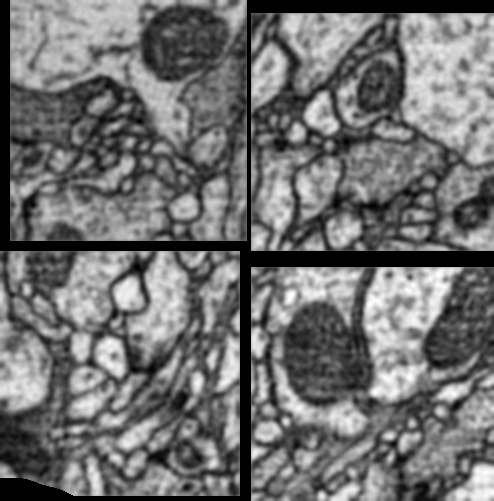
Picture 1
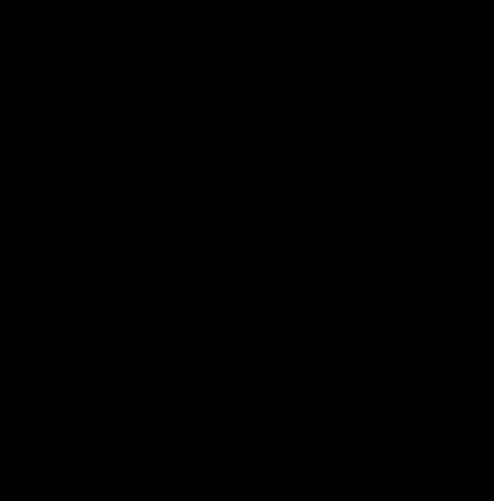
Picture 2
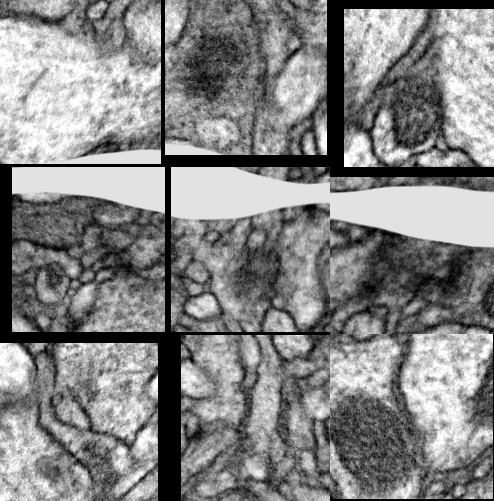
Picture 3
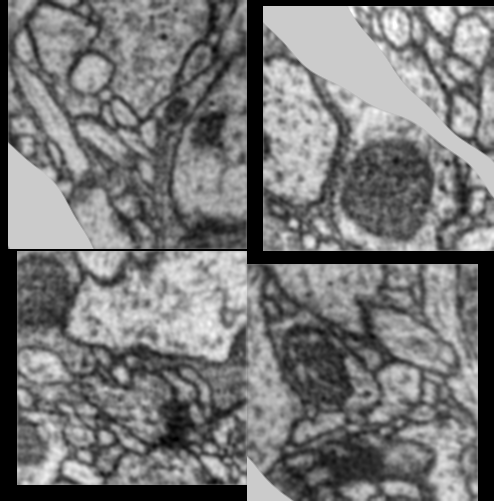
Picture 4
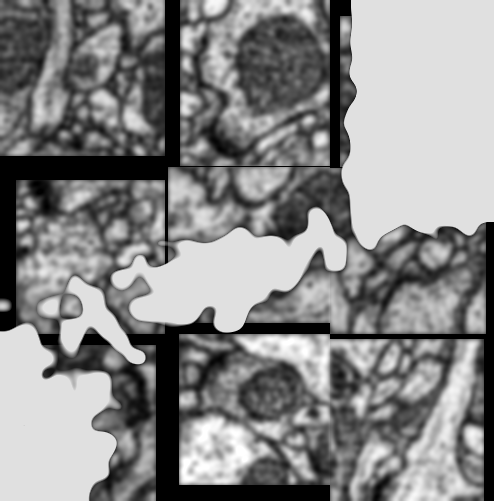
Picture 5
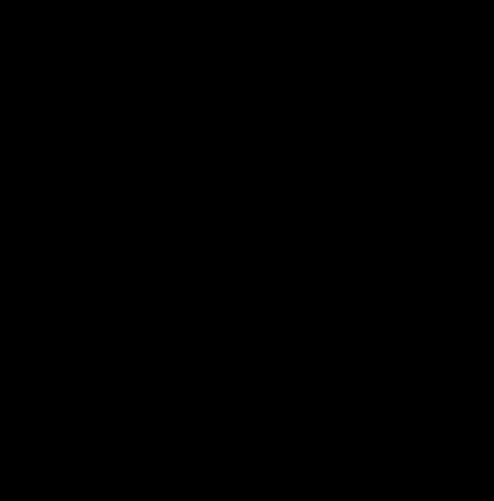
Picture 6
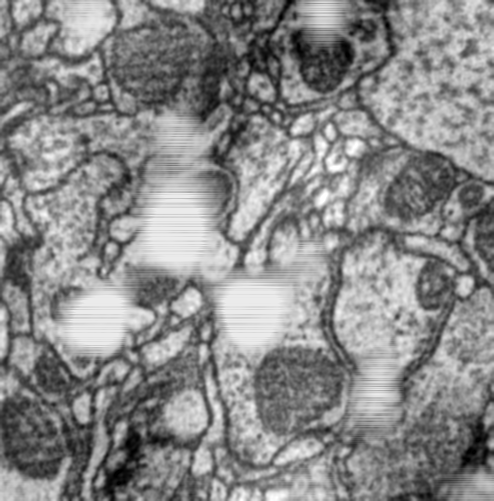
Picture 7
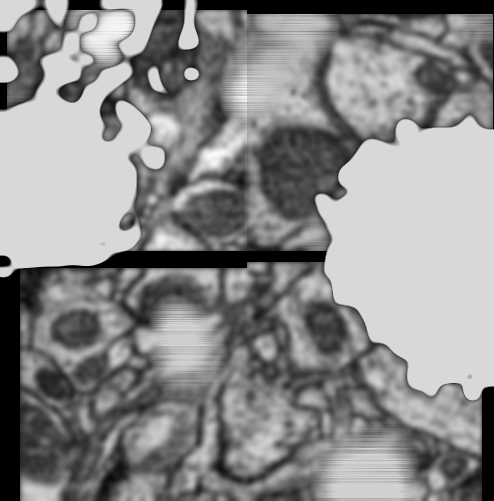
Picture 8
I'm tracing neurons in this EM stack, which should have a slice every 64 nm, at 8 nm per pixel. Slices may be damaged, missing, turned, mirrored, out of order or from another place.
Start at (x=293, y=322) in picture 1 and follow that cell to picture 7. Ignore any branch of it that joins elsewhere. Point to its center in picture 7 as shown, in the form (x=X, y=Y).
(x=276, y=374)

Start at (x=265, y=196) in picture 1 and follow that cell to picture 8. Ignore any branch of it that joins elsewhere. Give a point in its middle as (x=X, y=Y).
(x=262, y=425)

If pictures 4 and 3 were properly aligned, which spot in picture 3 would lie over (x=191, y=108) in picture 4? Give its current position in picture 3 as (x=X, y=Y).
(x=77, y=453)

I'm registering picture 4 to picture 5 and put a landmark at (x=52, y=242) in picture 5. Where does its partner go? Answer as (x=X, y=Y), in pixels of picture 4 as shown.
(x=178, y=476)

